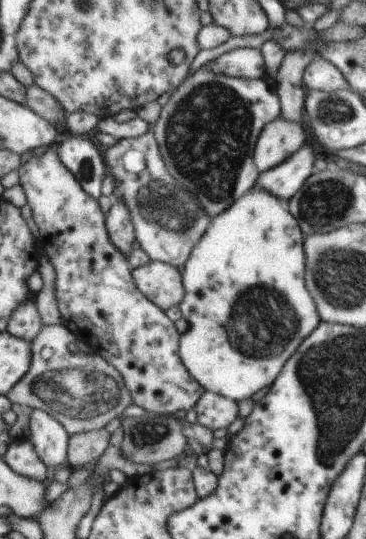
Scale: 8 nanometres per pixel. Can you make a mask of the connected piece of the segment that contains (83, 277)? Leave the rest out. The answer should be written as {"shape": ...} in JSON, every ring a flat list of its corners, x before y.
{"shape":[[48,148,47,151,41,157,33,157,27,163,23,163,18,167,20,175,20,185,23,187,26,195,26,205,31,208,35,223,40,229,40,234,37,237,38,245,40,246,41,255,48,258,53,264,56,273,56,300,58,303,58,311,61,314,63,324,69,328,74,337,83,340,87,343,95,354,102,355,110,364,114,365,119,373,123,376,125,385,129,389,132,395,132,400,135,405,143,407,146,412,154,414,161,414,164,416,174,415,179,409,183,411,189,411,193,409,197,400,201,397,204,392,204,387,197,383,188,372,188,369,183,365,181,358,178,354,179,342,181,334,178,334,177,328,175,328,175,322,167,317,160,307,153,304,152,301,143,295,139,289,136,288,133,276,132,268,128,265,127,257,112,244,110,240,108,229,106,226,106,215,103,214,99,207,98,201,93,199,82,187,81,184,76,180,76,177,60,162,60,157,55,149]]}

